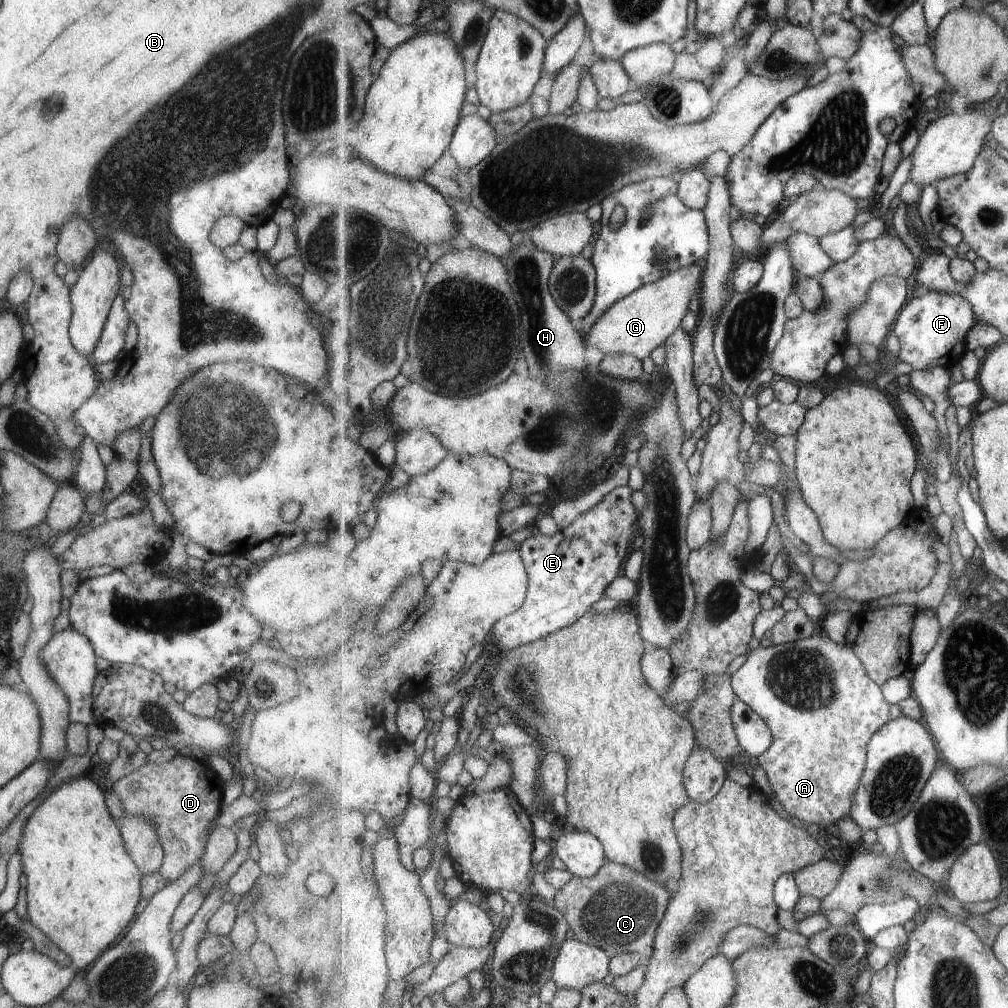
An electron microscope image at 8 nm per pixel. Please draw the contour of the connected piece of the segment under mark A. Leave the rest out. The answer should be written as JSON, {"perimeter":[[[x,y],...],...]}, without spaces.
{"perimeter":[[[816,630],[813,635],[792,643],[772,644],[767,648],[756,648],[740,668],[733,668],[732,685],[736,689],[739,700],[745,701],[765,720],[769,728],[772,728],[774,734],[772,747],[757,760],[767,774],[768,782],[776,797],[776,803],[780,803],[784,813],[793,817],[797,822],[804,822],[807,825],[818,824],[821,828],[829,826],[829,824],[837,824],[845,817],[849,817],[852,811],[853,798],[855,798],[857,789],[860,787],[860,780],[868,763],[869,743],[872,742],[873,735],[891,720],[891,703],[888,701],[888,697],[884,695],[882,686],[869,676],[864,661],[861,660],[860,656],[857,656],[856,651],[848,644],[839,644],[823,631]]]}

